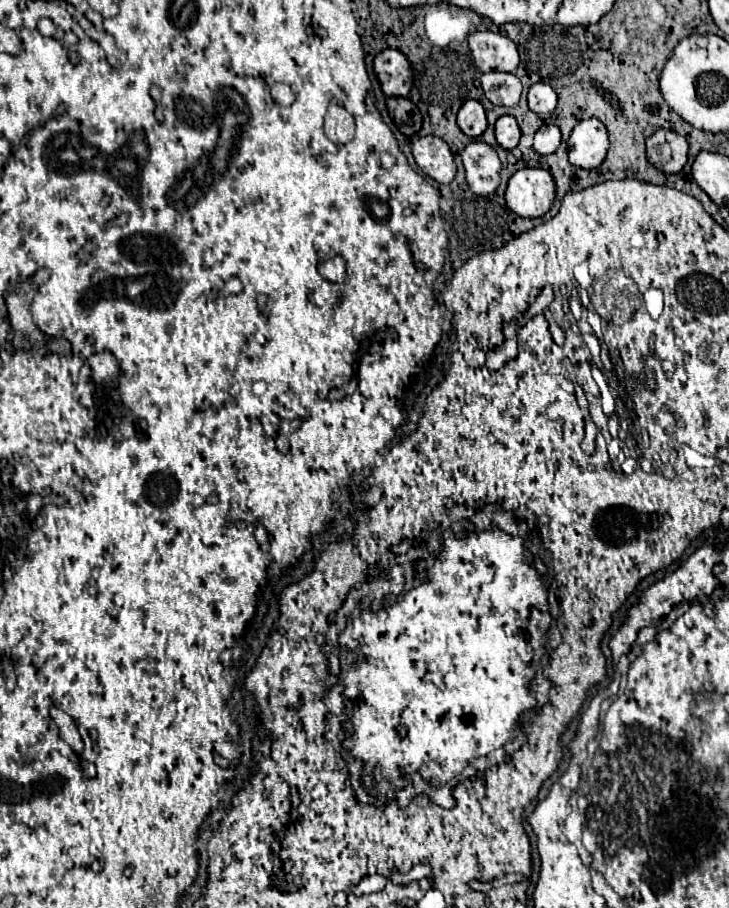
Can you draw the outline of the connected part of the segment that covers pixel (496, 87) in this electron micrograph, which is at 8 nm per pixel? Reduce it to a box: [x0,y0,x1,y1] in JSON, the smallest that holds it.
[481,72,521,106]

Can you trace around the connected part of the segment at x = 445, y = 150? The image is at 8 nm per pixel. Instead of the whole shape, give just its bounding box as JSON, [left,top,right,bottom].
[411,136,457,184]

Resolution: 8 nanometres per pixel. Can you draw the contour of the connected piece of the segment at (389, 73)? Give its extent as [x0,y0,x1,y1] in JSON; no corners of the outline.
[373,48,413,96]

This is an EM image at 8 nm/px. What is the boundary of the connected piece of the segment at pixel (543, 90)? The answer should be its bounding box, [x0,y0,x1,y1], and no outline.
[527,82,557,114]

